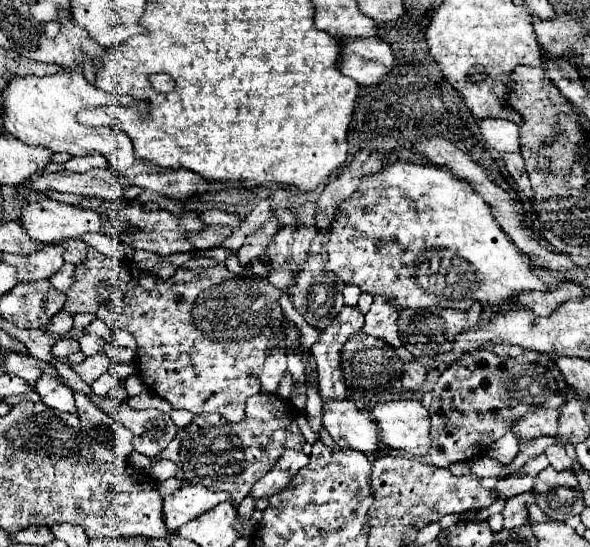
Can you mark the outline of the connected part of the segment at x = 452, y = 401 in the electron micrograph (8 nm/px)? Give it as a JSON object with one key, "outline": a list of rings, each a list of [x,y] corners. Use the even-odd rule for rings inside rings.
{"outline":[[[483,350],[471,362],[459,362],[459,366],[445,370],[433,386],[429,460],[441,468],[453,462],[469,462],[479,456],[479,446],[487,448],[509,432],[515,418],[539,406],[561,408],[567,394],[569,386],[547,354],[525,350],[517,358],[501,358],[491,350]]]}

